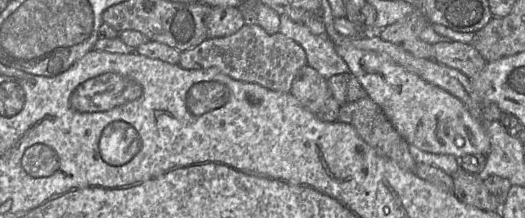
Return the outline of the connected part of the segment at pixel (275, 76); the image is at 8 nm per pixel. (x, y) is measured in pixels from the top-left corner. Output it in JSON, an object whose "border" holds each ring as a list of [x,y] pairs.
{"border":[[[245,24],[232,35],[207,38],[198,46],[180,52],[179,65],[187,70],[217,68],[235,80],[287,93],[299,70],[307,65],[307,57],[304,49],[297,42],[280,32],[269,34],[258,25]]]}

